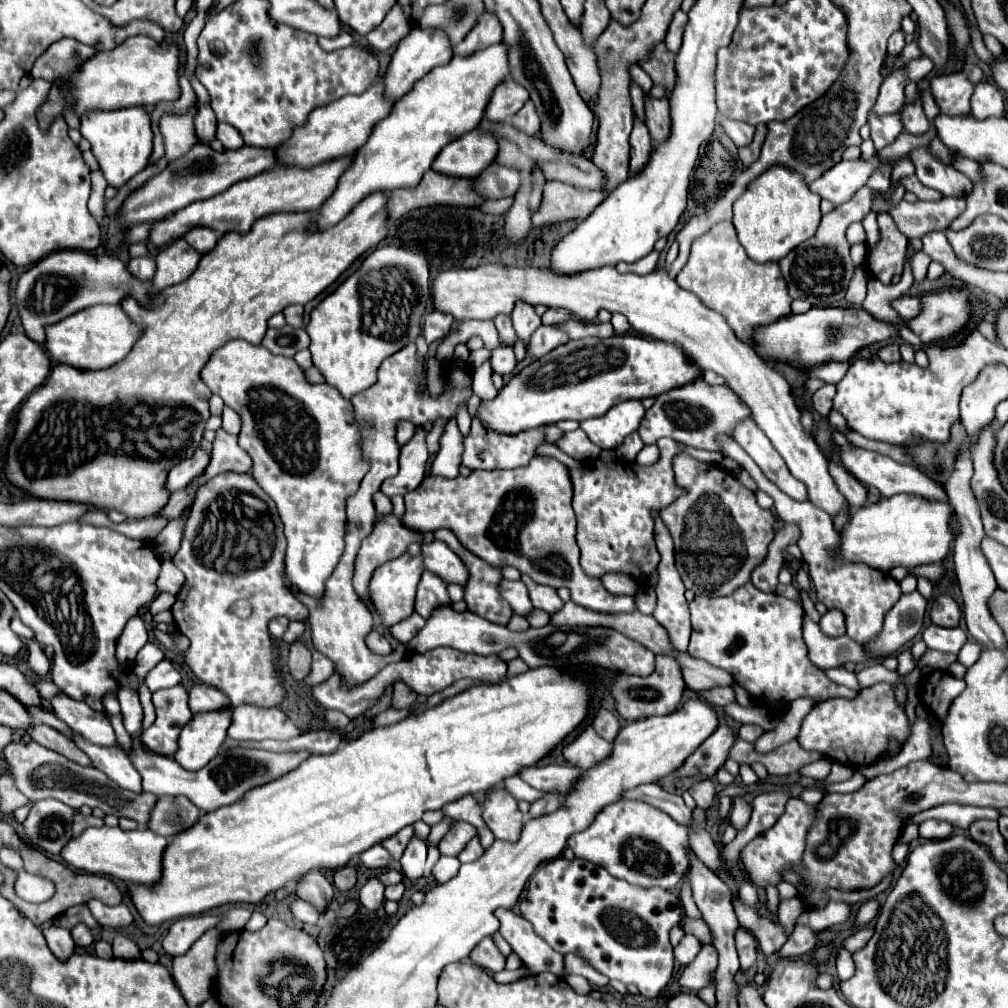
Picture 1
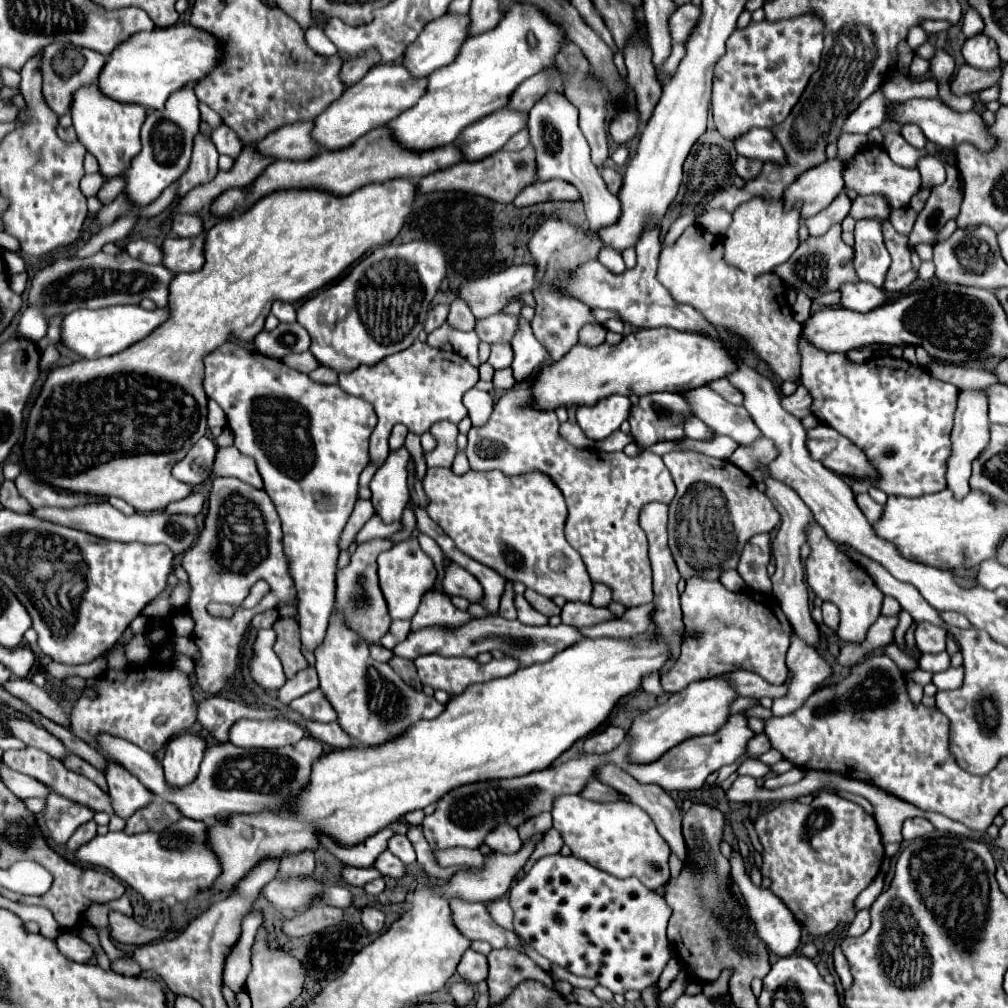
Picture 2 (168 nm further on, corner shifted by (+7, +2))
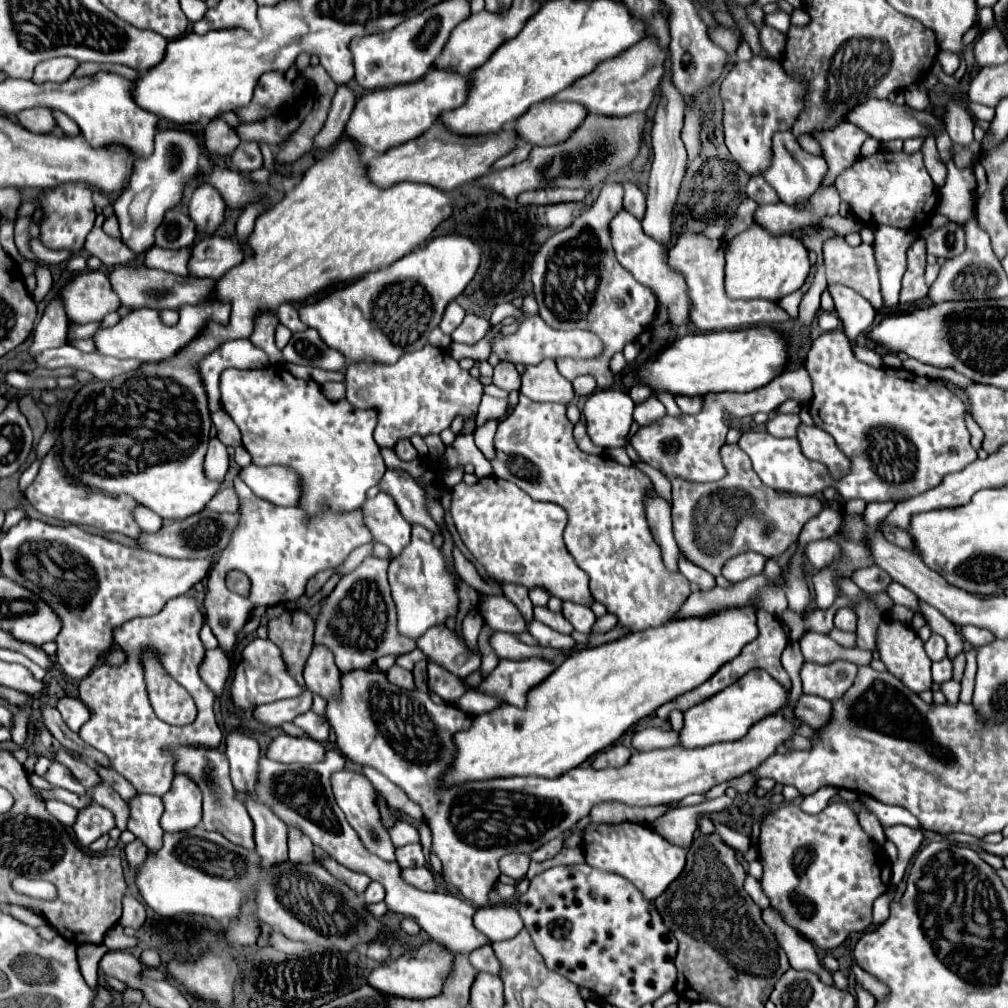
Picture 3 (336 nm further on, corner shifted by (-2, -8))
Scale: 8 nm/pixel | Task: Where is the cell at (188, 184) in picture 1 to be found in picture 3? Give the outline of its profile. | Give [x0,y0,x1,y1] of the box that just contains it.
[313,84,355,150]

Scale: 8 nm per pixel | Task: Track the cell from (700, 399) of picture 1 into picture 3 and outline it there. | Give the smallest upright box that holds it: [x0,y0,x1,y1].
[633,396,665,426]

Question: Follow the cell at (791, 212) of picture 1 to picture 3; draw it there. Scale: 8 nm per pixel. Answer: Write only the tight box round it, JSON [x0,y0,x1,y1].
[725,224,809,302]

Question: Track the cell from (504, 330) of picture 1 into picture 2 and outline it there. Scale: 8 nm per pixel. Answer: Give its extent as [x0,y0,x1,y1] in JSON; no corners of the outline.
[488,342,512,370]

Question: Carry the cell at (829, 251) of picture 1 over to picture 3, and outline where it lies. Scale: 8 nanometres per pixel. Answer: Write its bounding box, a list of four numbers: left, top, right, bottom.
[823,236,883,310]

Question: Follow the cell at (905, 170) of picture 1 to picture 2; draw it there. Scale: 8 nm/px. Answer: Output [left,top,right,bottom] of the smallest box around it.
[882,130,938,168]

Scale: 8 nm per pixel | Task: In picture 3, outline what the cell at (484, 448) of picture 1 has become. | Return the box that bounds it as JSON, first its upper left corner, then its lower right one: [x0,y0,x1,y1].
[491,394,691,632]

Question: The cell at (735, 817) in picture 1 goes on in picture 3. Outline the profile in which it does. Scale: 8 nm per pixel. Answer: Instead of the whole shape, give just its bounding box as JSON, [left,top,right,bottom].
[763,906,834,986]

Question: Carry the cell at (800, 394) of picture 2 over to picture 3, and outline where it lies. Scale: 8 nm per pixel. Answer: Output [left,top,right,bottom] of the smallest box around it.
[767,414,801,438]

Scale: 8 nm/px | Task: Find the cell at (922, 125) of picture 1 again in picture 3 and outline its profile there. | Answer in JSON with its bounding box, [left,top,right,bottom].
[921,136,947,188]

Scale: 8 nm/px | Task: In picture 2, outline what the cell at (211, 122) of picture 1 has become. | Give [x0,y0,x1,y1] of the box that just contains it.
[176,132,218,196]

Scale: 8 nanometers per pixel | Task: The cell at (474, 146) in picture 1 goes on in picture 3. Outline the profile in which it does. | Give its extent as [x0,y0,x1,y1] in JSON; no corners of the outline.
[517,102,587,146]

